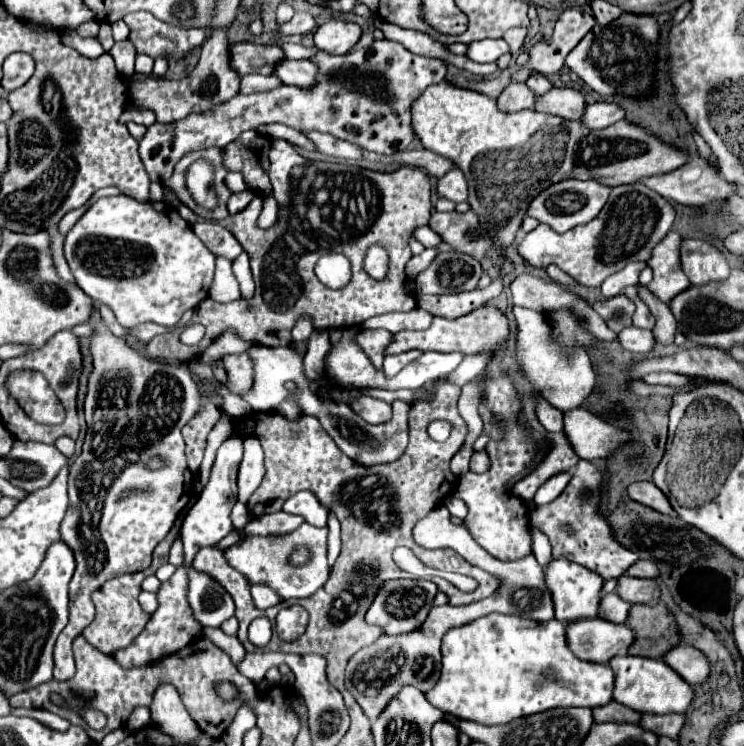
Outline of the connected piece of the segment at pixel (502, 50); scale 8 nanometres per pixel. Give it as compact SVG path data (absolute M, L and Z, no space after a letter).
M498 38L498 40L478 40L478 42L472 42L468 46L468 58L472 58L474 62L496 62L502 54L508 54L510 52L510 46Z

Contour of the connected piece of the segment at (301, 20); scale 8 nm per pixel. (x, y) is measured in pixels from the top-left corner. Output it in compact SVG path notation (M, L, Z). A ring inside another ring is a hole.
M296 12L290 22L280 26L280 32L286 34L286 36L292 36L292 34L304 36L304 34L310 34L314 30L314 26L316 26L316 22L308 12Z

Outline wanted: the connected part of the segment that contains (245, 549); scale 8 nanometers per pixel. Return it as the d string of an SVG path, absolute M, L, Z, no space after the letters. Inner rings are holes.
M300 526L298 530L294 530L294 534L282 534L282 538L274 538L274 536L248 536L244 540L240 540L238 544L230 546L226 550L226 558L230 562L232 568L244 572L252 584L264 582L270 588L274 588L282 600L288 598L304 598L314 594L326 580L330 574L328 562L326 562L326 528L312 528L312 526ZM304 544L310 548L312 558L306 566L300 568L292 568L288 564L288 556L294 550L294 546Z

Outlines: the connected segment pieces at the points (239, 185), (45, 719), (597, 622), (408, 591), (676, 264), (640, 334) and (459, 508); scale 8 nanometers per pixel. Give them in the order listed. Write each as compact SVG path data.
M230 172L230 174L226 176L226 186L228 186L232 192L242 192L242 190L248 188L248 186L246 186L246 180L244 180L240 174L236 174L236 172Z
M16 708L12 710L14 716L32 716L34 720L42 722L44 726L48 728L54 728L54 730L66 730L70 726L70 722L58 714L52 714L52 712L46 712L46 710L26 710L26 708Z
M602 618L576 620L566 630L572 652L590 662L608 664L610 658L624 654L634 642L634 632L626 624L612 624Z
M390 580L382 586L370 610L366 612L366 622L382 626L384 634L406 634L422 626L426 614L434 604L434 596L438 594L438 586L428 580Z
M670 230L666 238L654 248L654 254L650 258L650 268L654 270L654 280L648 284L648 288L662 300L670 302L676 294L686 290L690 286L690 280L682 272L680 266L680 244L682 234L676 230Z
M628 326L626 330L620 332L620 344L626 350L638 352L638 354L648 354L656 346L652 330L642 330L636 326Z
M453 495L446 498L444 505L447 507L452 516L458 517L462 520L464 520L468 513L466 504L461 499Z

